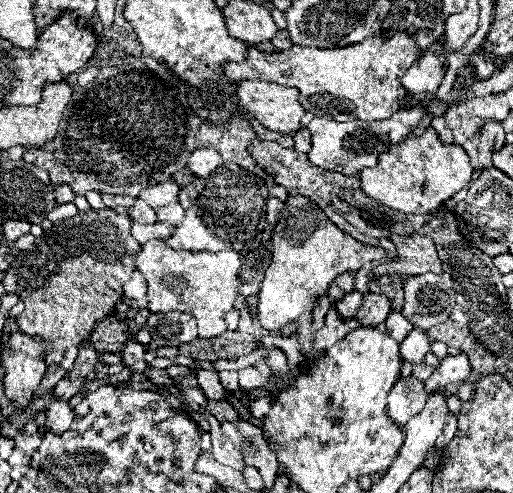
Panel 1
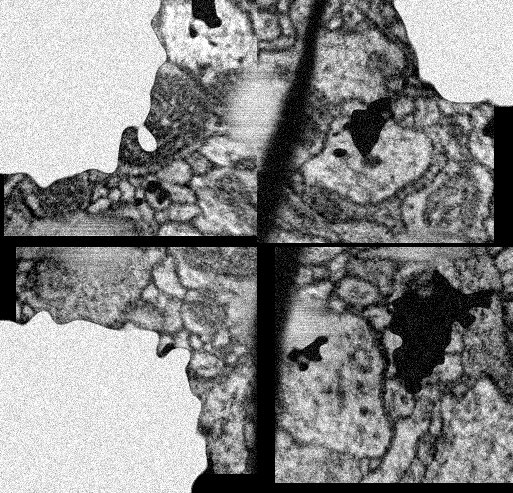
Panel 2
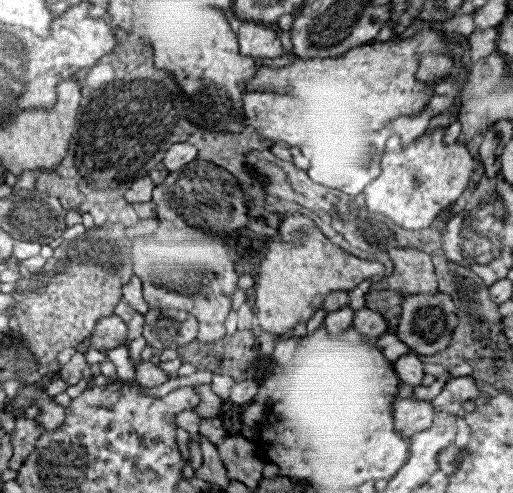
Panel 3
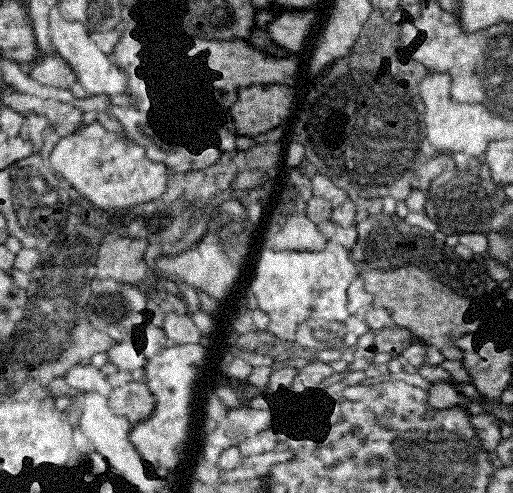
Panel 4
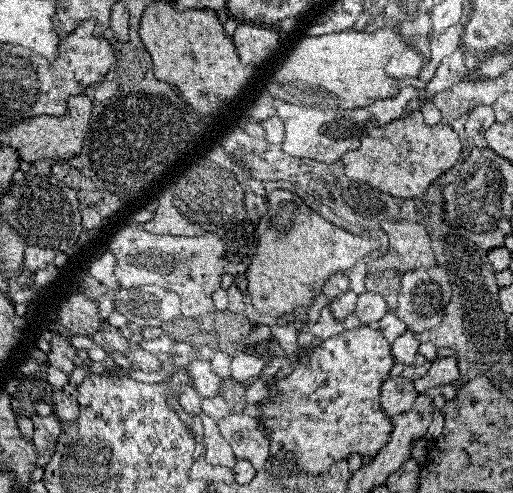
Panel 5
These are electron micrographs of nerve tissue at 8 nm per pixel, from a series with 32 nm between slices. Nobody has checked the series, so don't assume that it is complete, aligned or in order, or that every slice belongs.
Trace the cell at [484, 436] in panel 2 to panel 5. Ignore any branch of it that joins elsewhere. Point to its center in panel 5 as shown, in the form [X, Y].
[485, 445]

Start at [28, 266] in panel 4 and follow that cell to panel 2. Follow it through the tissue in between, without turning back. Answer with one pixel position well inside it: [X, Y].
[507, 260]

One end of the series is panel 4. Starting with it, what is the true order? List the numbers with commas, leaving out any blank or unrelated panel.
4, 1, 5, 3, 2

